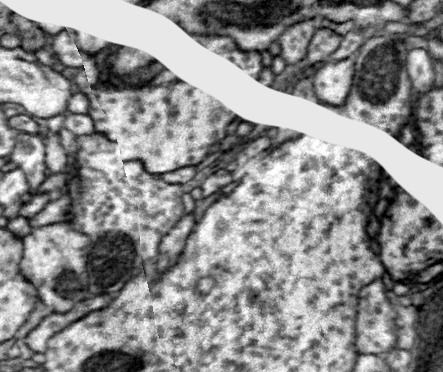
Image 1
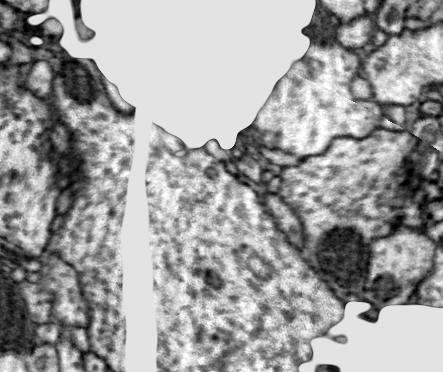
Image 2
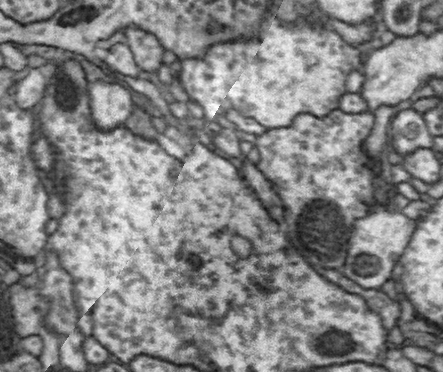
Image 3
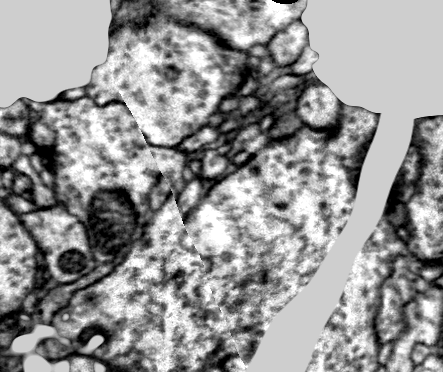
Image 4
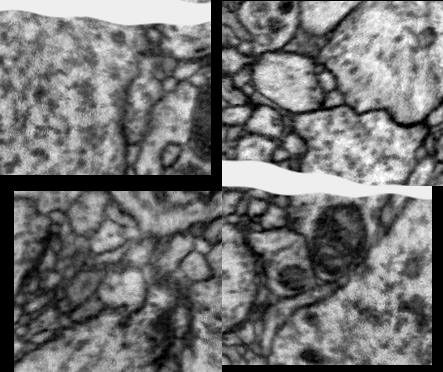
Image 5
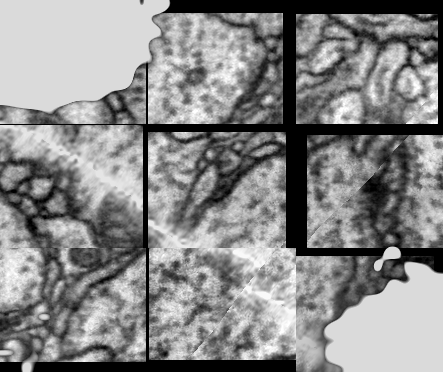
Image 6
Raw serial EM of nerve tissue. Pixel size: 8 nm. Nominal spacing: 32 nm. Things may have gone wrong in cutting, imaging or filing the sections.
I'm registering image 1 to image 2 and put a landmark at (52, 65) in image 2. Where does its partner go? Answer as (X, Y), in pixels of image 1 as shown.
(404, 55)

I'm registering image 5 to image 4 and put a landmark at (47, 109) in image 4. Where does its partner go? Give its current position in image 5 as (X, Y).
(302, 119)

